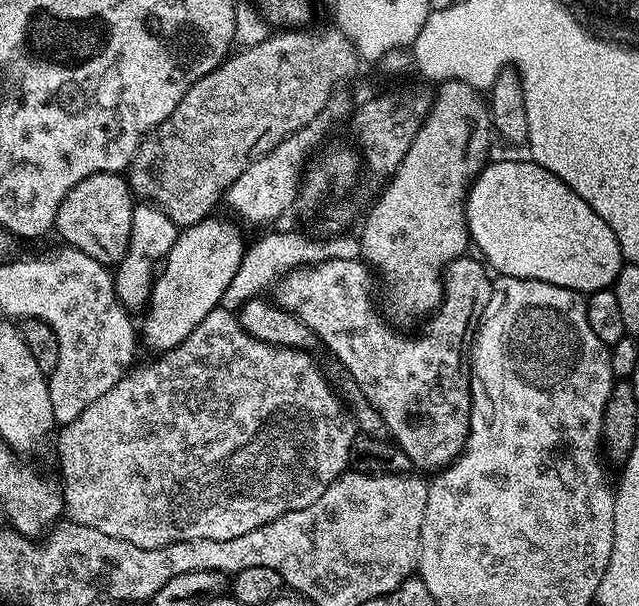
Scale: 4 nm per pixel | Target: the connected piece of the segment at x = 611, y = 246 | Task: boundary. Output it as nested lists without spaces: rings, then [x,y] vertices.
[[[524,161],[482,165],[472,179],[463,203],[469,236],[472,245],[481,249],[480,257],[490,267],[493,265],[498,275],[506,278],[539,280],[555,284],[559,288],[576,290],[582,296],[588,296],[594,290],[610,289],[623,264],[615,232],[611,232],[603,216],[596,214],[587,200],[583,200],[568,184],[559,180],[559,176],[547,172],[547,168],[543,168],[538,162]]]

